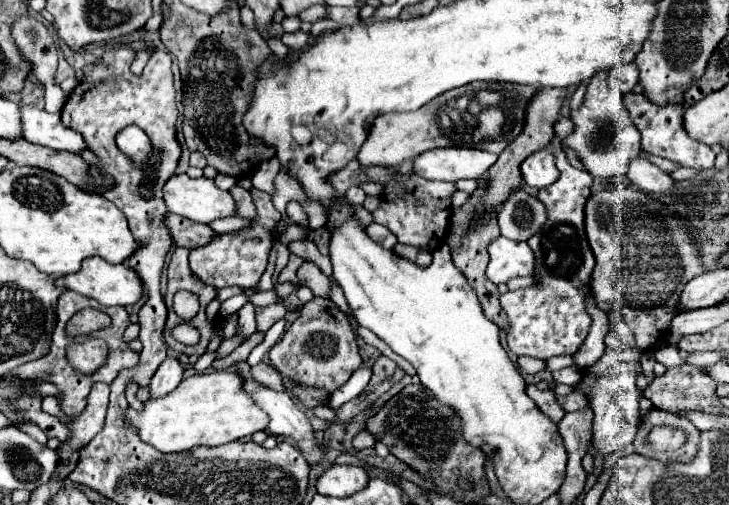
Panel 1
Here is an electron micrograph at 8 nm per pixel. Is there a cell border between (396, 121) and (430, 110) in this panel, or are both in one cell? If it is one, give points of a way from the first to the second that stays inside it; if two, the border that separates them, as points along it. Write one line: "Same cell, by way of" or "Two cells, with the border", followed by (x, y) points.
Same cell, by way of (414, 125)

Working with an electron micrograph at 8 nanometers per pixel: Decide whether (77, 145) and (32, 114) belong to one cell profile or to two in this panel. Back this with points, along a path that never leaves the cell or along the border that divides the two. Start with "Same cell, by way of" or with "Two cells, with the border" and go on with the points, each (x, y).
Same cell, by way of (61, 136), (37, 131)

